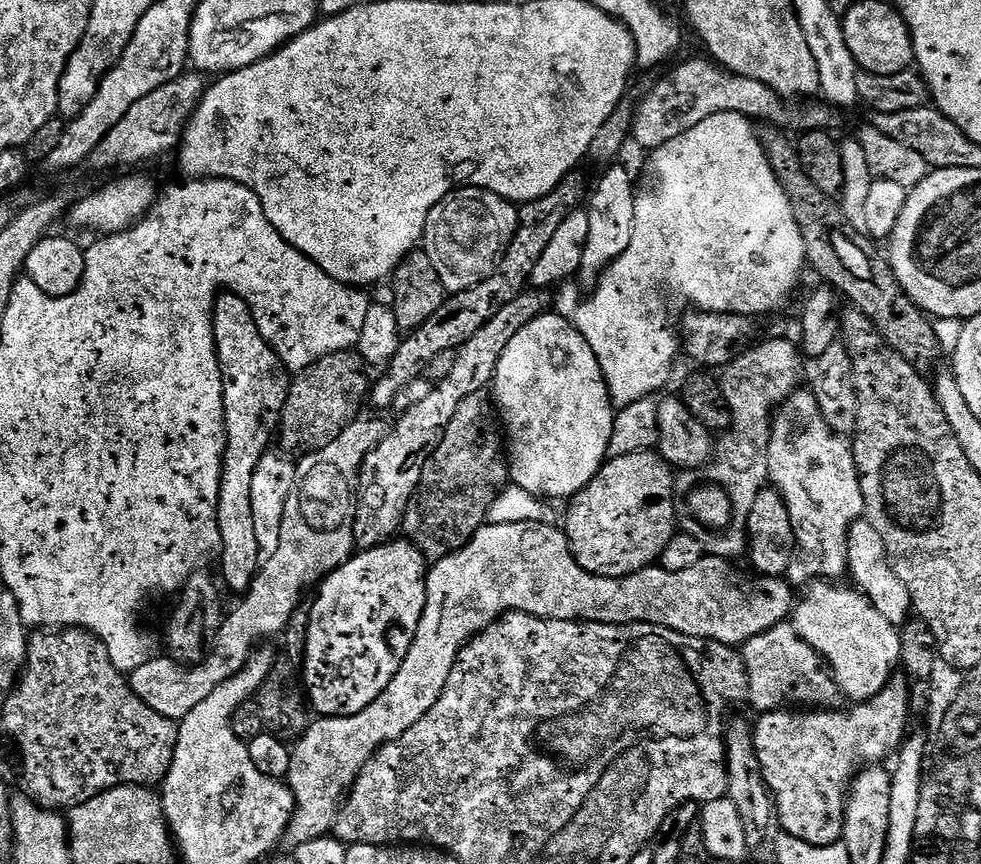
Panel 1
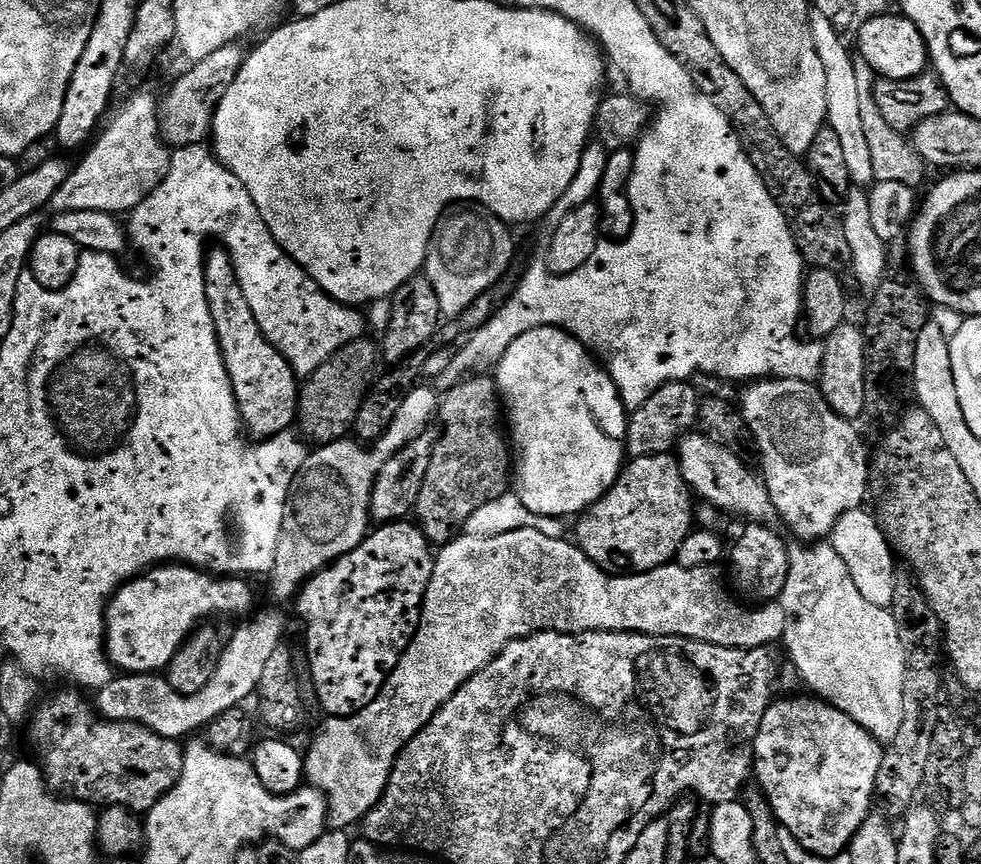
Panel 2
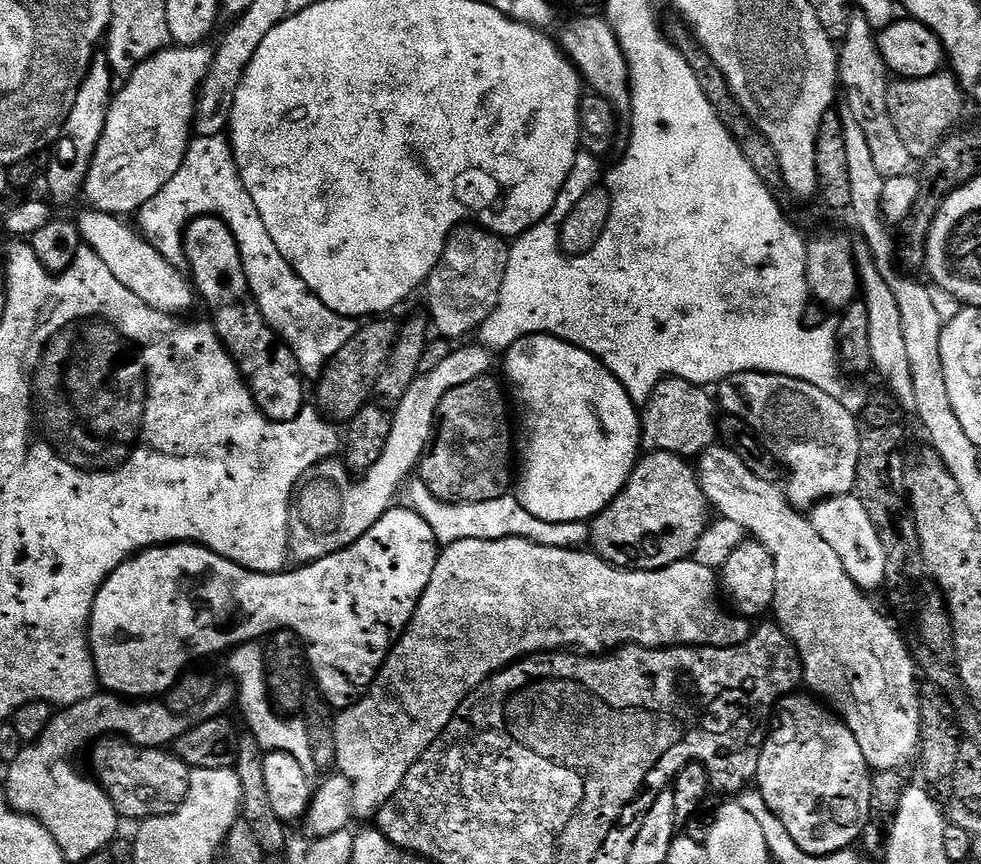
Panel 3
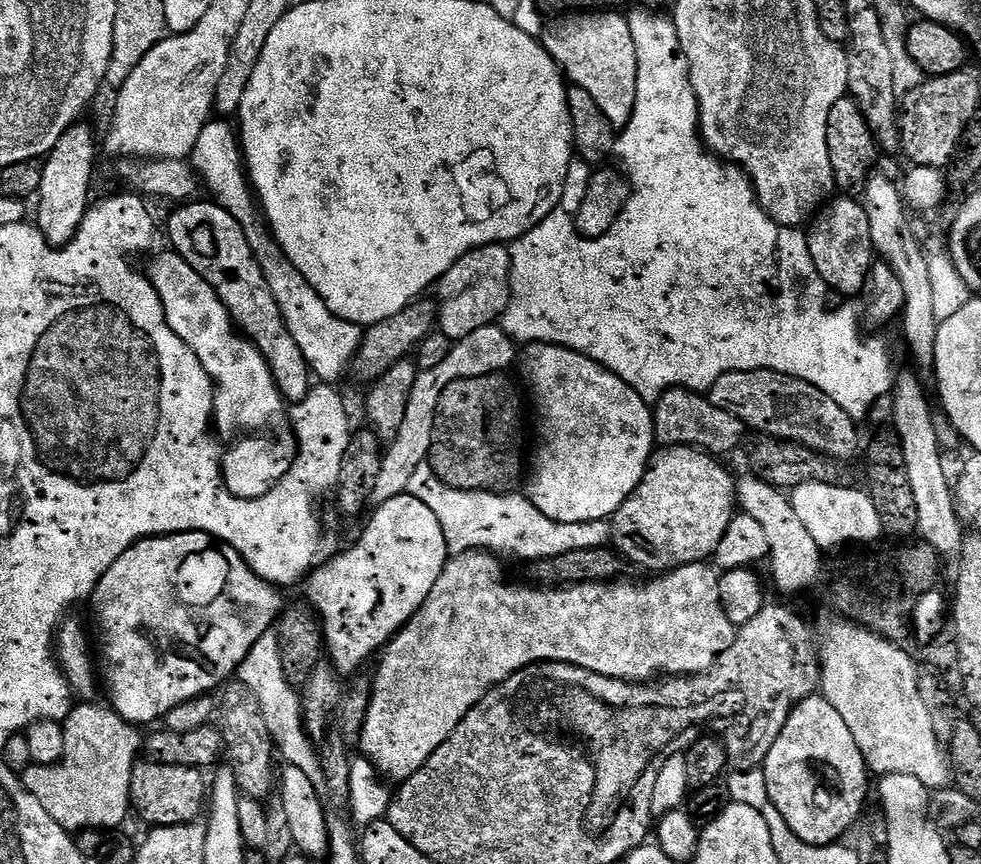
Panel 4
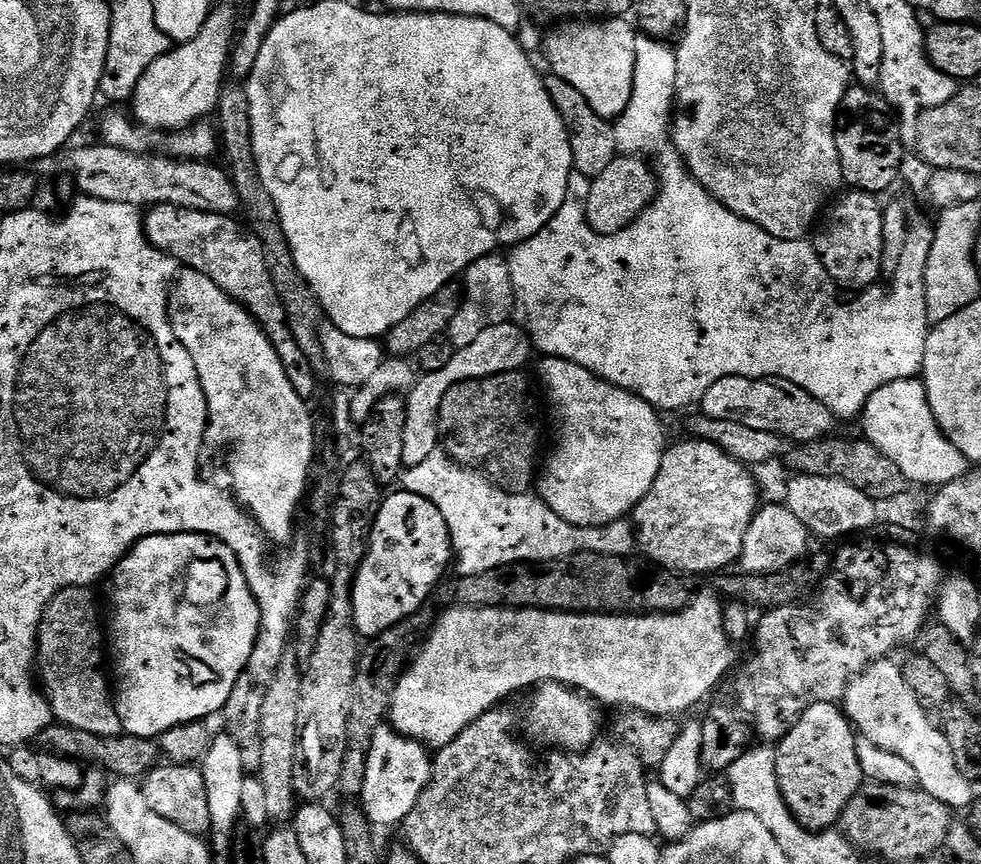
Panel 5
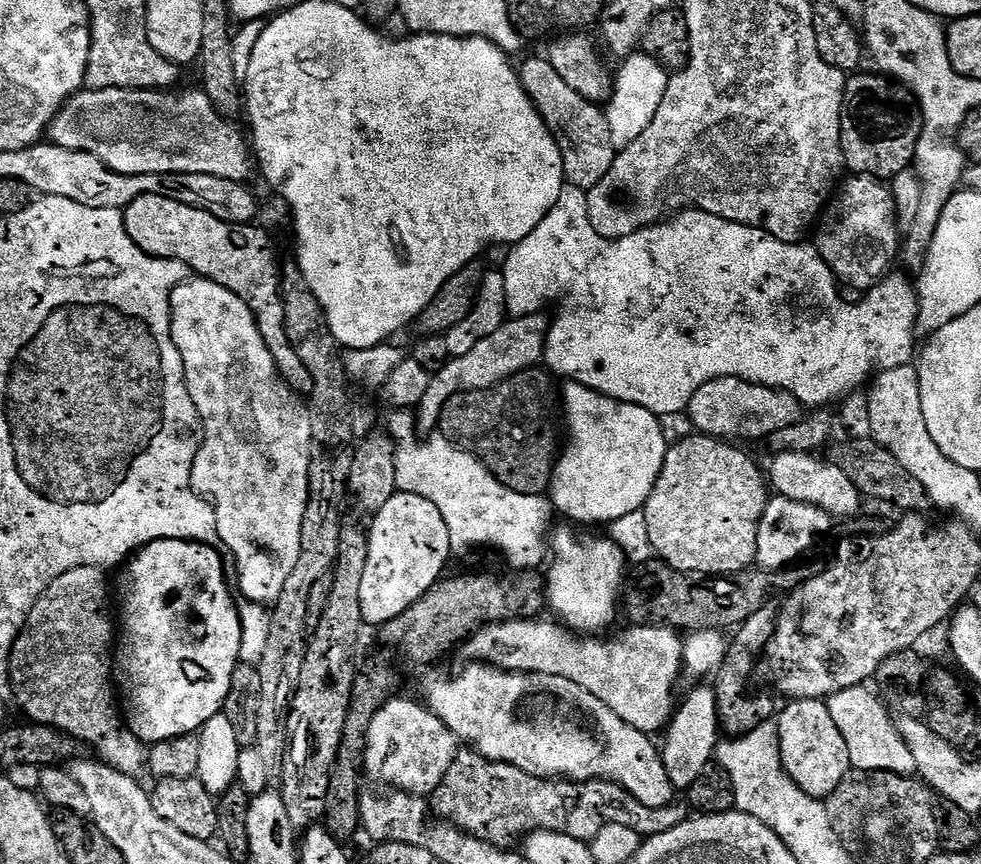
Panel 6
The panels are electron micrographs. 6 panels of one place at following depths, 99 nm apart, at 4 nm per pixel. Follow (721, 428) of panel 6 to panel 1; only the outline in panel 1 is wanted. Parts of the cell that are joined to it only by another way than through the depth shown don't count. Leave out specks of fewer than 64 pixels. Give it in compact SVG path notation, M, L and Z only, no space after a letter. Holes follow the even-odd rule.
M797 390L793 392L792 397L789 400L784 401L783 404L780 405L779 408L776 409L773 418L772 418L772 437L770 438L770 446L768 447L768 480L770 481L771 487L775 488L776 491L782 494L782 498L786 502L786 506L790 510L790 522L794 526L794 534L796 535L796 553L794 554L794 558L790 562L790 566L788 567L788 575L786 577L789 584L793 586L807 586L817 578L823 578L825 581L828 582L836 582L839 581L841 578L840 575L845 575L848 572L848 532L852 528L853 524L856 523L857 520L861 519L864 514L864 499L862 498L862 486L860 485L860 471L858 470L858 466L856 465L856 459L854 458L854 454L852 453L852 440L849 439L847 435L840 435L836 433L834 430L830 428L830 425L822 416L822 411L818 408L818 402L815 401L815 394L812 390Z

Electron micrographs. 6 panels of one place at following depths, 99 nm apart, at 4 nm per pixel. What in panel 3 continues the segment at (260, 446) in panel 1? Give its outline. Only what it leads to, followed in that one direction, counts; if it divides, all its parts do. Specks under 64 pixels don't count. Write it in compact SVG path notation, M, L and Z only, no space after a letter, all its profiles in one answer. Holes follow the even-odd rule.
M197 216L184 231L184 255L187 267L192 267L191 279L203 303L205 300L209 310L212 311L210 323L215 328L221 344L231 353L241 373L246 377L257 407L271 420L283 421L298 418L300 412L306 407L306 401L304 401L305 373L300 367L298 358L292 353L292 349L264 320L264 315L260 312L259 305L256 304L256 297L252 294L252 285L248 271L244 268L240 246L230 226L216 216Z

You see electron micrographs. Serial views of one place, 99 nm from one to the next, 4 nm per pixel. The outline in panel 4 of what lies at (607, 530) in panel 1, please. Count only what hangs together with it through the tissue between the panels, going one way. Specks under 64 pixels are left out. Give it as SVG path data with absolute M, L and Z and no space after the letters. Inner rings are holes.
M661 447L653 455L640 485L633 490L630 498L626 498L615 516L611 517L611 543L615 551L627 563L629 560L630 563L652 572L648 574L675 572L678 568L685 568L687 564L698 564L715 557L718 542L722 542L733 516L738 512L737 481L732 480L731 474L720 464L723 463L717 457L709 456L698 448Z

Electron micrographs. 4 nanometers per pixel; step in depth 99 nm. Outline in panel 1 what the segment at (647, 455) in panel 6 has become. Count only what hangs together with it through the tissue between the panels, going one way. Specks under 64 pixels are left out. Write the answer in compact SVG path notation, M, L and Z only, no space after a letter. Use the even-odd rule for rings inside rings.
M545 314L536 320L531 320L525 328L518 330L518 334L514 334L514 338L510 338L510 346L506 346L506 350L502 350L502 358L496 367L495 388L494 404L502 417L503 427L506 429L506 455L511 483L522 490L530 490L530 494L549 502L564 499L567 501L569 498L577 496L600 473L600 467L609 459L608 447L616 421L616 412L608 393L608 383L602 374L602 366L598 366L598 358L594 354L594 350L590 350L586 338L582 338L582 334L578 334L578 330L573 326L571 320L564 320L555 314Z

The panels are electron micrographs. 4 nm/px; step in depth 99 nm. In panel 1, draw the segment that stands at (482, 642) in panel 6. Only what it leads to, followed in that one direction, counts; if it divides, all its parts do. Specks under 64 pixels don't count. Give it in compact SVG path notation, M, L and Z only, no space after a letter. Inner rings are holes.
M484 524L468 544L429 567L426 606L422 610L414 642L402 666L398 666L398 674L394 674L390 686L386 686L379 698L356 716L313 719L306 734L295 741L286 783L296 799L296 812L288 827L287 843L292 846L305 844L327 837L335 829L336 816L346 790L352 787L361 770L381 748L402 738L410 726L417 724L431 710L434 702L442 698L442 690L450 678L450 670L454 670L454 662L460 659L460 651L479 632L485 632L506 613L525 612L543 620L579 620L590 624L661 624L687 636L743 646L750 638L785 623L794 611L794 588L787 579L779 576L755 579L744 576L740 580L730 561L712 554L705 555L704 561L690 570L667 572L662 567L653 566L622 578L595 576L578 566L568 538L559 527L550 524Z

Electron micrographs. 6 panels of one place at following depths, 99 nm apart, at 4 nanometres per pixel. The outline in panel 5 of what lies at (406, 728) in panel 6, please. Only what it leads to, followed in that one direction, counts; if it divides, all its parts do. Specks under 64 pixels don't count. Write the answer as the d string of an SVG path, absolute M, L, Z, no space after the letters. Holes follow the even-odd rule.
M382 726L377 730L372 743L373 746L368 751L366 782L358 797L359 803L373 825L403 825L404 819L408 817L432 777L433 757L419 740L403 736L391 726Z

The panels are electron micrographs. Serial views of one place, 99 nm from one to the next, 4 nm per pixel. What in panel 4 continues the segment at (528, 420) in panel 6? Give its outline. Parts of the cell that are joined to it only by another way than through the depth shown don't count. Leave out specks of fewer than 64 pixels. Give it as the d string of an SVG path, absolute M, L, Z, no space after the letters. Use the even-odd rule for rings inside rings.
M504 374L495 376L479 376L469 380L459 380L450 385L440 396L440 405L436 411L436 421L434 422L434 434L432 435L432 445L428 451L430 467L436 472L436 477L443 483L452 488L458 488L463 492L473 491L474 486L482 492L495 492L497 494L512 494L517 491L518 480L523 481L526 476L526 456L524 460L524 412L516 408L516 403L522 399L522 394L517 388L508 381L509 377Z

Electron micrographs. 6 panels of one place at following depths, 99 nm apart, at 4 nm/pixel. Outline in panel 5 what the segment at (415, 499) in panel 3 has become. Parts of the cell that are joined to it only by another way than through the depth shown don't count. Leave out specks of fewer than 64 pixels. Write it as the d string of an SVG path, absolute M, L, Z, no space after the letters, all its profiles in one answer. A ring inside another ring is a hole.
M437 450L431 456L427 456L421 464L413 464L403 473L402 488L405 492L413 492L422 498L426 498L430 502L434 502L434 506L438 506L438 510L442 514L442 518L448 527L448 533L452 539L452 554L454 557L454 568L457 568L457 573L460 576L477 576L486 570L494 570L495 568L507 568L510 564L545 564L548 560L564 560L568 556L573 556L579 552L593 552L594 554L606 554L607 556L622 556L625 558L631 557L631 552L637 551L636 534L627 519L615 520L609 524L603 524L600 528L579 528L570 522L566 522L562 518L558 518L558 514L554 514L554 510L550 510L550 506L546 506L544 501L536 494L525 494L522 492L504 492L498 485L492 484L488 477L483 472L469 468L463 464L457 464L451 456L443 451Z

